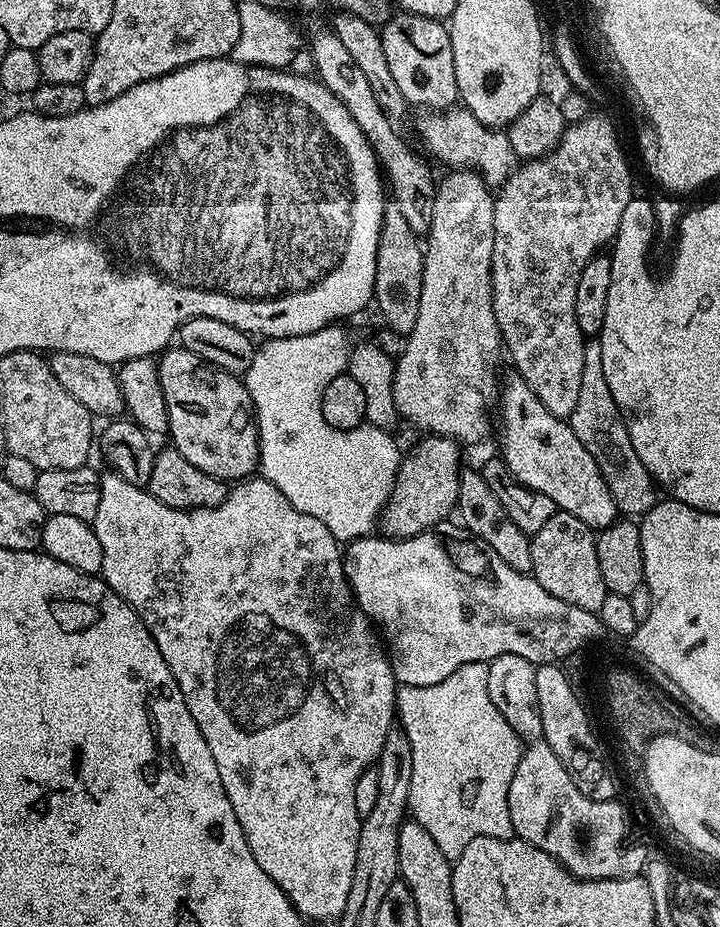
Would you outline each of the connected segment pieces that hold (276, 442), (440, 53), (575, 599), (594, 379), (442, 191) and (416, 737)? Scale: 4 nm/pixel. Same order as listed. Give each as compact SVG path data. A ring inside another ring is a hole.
M343 327L323 328L314 334L290 338L265 339L257 347L254 362L250 362L250 370L243 373L242 379L252 399L254 423L260 435L259 475L278 486L302 514L318 518L336 540L351 542L369 535L377 527L379 514L390 498L400 469L402 448L400 452L392 441L391 431L372 430L366 422L357 428L338 430L322 418L322 394L334 378L347 373L348 356L353 350L347 334L340 328Z
M403 10L389 15L388 23L379 29L382 38L382 51L386 53L386 62L390 66L390 74L394 74L394 82L398 82L398 90L407 98L409 105L416 104L420 110L447 110L457 103L458 93L454 78L454 50L450 42L447 23L419 16Z
M557 511L530 538L530 575L550 594L562 602L578 606L590 612L599 613L603 600L608 593L606 582L602 582L602 570L598 570L598 550L593 529L588 528L574 514Z
M596 338L589 339L584 346L582 383L578 389L578 403L574 406L570 423L574 434L578 434L578 442L582 442L582 446L590 450L590 458L598 462L598 470L602 470L606 486L610 486L617 513L628 518L643 518L658 502L657 489L654 487L652 475L648 473L646 466L642 466L642 458L634 454L630 434L626 430L624 419L620 417L614 394L610 394L606 374L602 371L602 346Z
M452 170L447 173L449 176L442 179L437 183L436 186L436 197L432 199L432 217L430 218L430 226L428 227L426 233L426 247L424 248L424 269L422 270L422 298L418 301L418 319L414 321L414 330L410 335L403 341L404 353L399 357L395 357L394 363L396 369L392 375L392 394L394 398L394 406L396 407L397 417L409 420L412 424L417 424L420 428L428 428L427 430L431 435L434 436L451 436L453 440L459 442L461 445L467 446L467 444L476 444L479 440L484 440L488 436L488 431L493 431L494 420L488 417L488 407L495 405L498 400L498 380L496 384L496 363L500 360L500 352L502 356L502 337L500 334L500 327L498 322L494 318L494 306L492 305L492 258L494 256L494 192L493 189L489 188L487 184L484 183L484 179L477 172L471 170Z
M464 664L450 678L442 678L434 686L404 688L396 693L396 710L399 727L404 729L406 738L410 738L410 794L408 807L411 819L417 820L426 828L430 838L438 842L438 850L446 858L456 861L479 836L490 838L513 839L514 833L510 822L510 778L518 770L520 756L524 753L524 744L520 736L512 729L510 722L498 714L498 706L490 702L486 686L488 665Z

